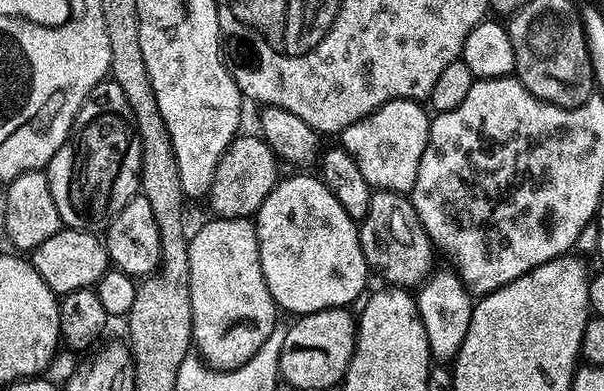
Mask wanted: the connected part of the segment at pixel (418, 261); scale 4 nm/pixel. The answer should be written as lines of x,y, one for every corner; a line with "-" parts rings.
374,190
371,209
367,209
367,217
360,220
359,234
365,263
374,276
382,275
386,284
417,289
434,270
435,248
427,237
427,229
423,229
408,194

